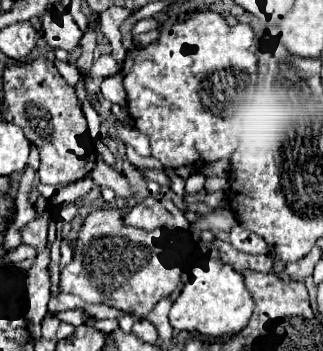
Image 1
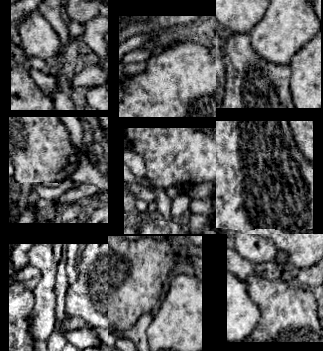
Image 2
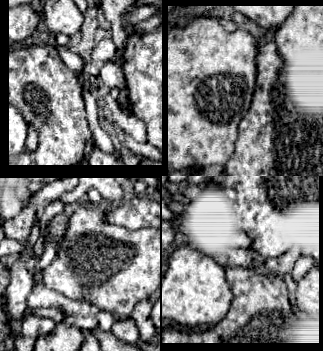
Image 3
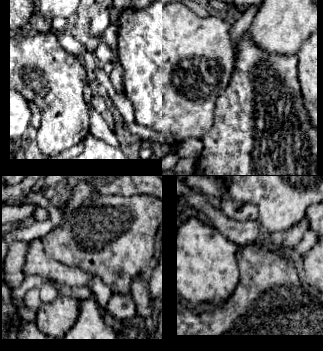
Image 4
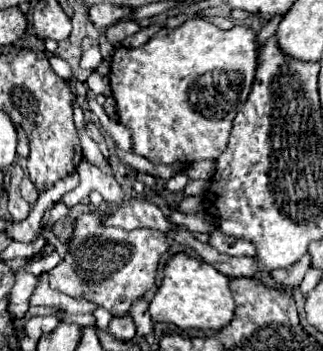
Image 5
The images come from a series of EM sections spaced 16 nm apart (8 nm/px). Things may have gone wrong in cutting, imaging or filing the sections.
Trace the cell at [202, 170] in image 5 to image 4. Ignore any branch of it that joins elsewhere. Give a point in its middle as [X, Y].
[192, 148]

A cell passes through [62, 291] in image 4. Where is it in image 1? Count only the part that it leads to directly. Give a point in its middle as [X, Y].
[107, 325]

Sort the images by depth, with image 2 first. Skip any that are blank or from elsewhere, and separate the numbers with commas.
2, 1, 3, 5, 4

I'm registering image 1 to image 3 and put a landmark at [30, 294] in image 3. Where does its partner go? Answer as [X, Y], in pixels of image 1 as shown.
[48, 298]

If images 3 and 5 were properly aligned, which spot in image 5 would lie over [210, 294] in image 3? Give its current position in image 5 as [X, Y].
[213, 301]

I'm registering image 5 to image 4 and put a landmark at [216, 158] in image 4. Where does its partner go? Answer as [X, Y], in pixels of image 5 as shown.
[229, 180]

